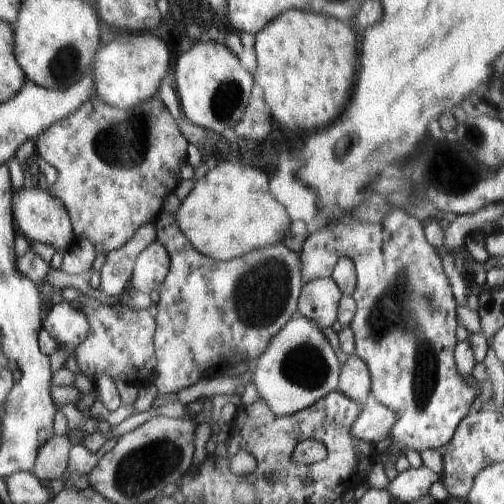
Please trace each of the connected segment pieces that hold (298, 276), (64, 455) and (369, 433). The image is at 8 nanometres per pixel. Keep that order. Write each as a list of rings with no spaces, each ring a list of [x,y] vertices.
[[[163,211],[154,223],[157,241],[166,248],[170,258],[170,270],[166,274],[160,290],[158,317],[155,320],[156,334],[153,336],[157,354],[157,367],[153,382],[160,396],[177,393],[207,377],[223,374],[238,362],[256,360],[270,338],[274,338],[297,312],[297,304],[302,288],[302,263],[298,253],[288,249],[283,242],[262,247],[256,256],[248,254],[244,258],[219,261],[200,254],[176,222],[175,214]]]
[[[55,434],[49,442],[38,451],[37,463],[31,468],[32,474],[38,480],[49,484],[52,480],[58,480],[66,472],[68,466],[68,452],[72,444],[69,437]]]
[[[373,395],[368,397],[361,406],[362,412],[354,420],[350,434],[366,445],[386,440],[388,436],[391,436],[390,430],[396,422],[396,414],[392,410],[388,410]]]

